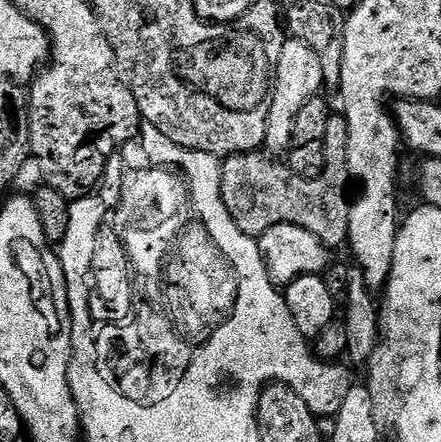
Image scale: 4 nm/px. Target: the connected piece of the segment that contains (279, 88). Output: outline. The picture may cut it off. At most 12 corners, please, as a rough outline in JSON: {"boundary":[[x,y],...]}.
{"boundary":[[286,38],[272,68],[267,153],[289,153],[323,91],[317,52]]}

